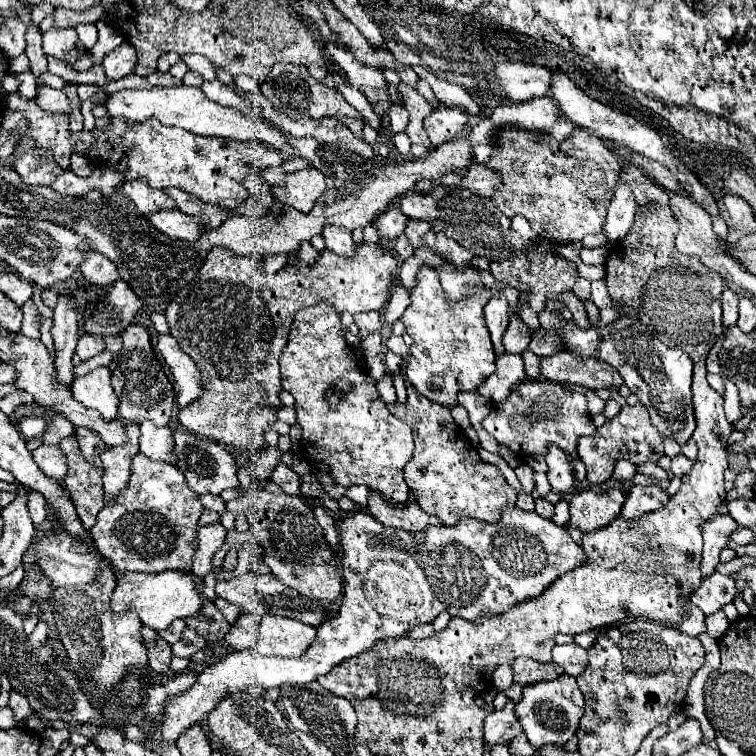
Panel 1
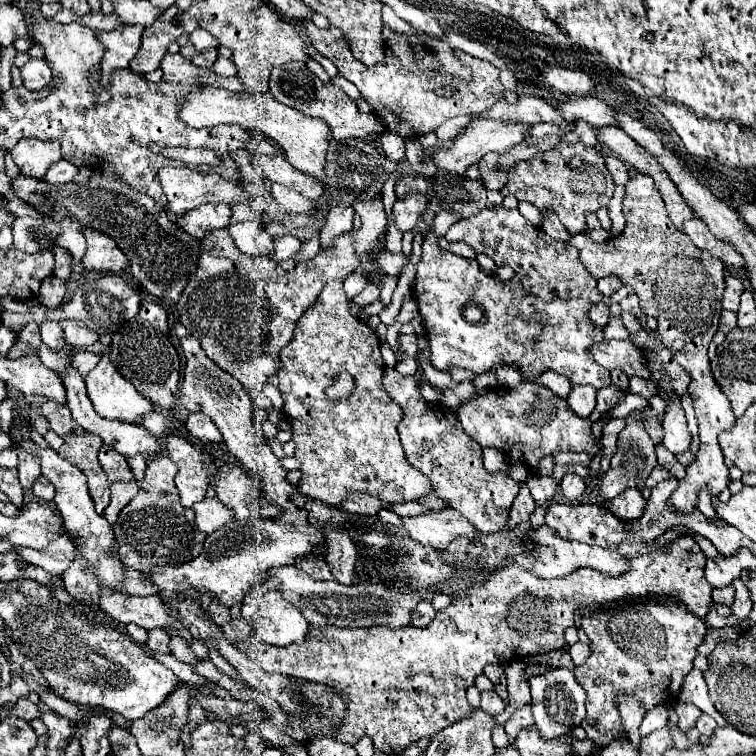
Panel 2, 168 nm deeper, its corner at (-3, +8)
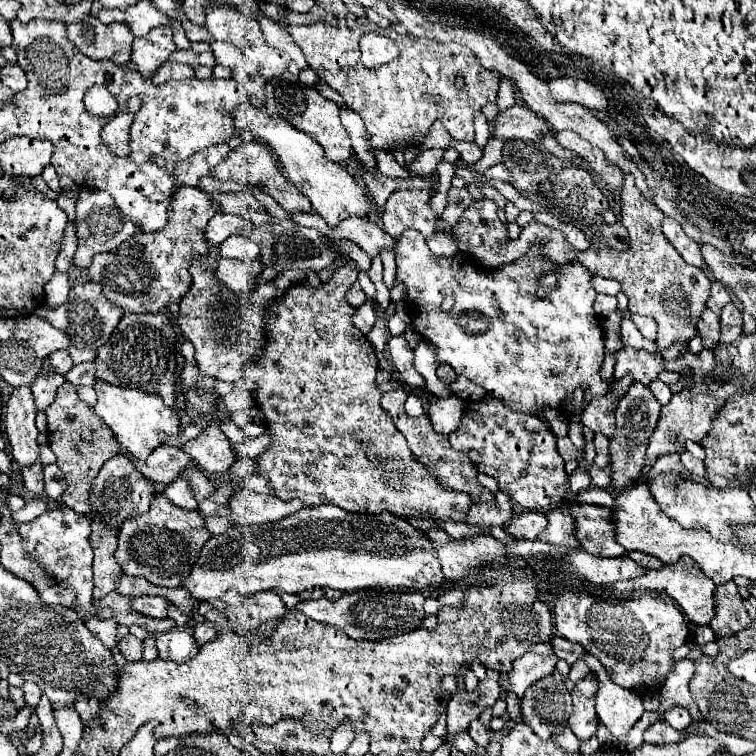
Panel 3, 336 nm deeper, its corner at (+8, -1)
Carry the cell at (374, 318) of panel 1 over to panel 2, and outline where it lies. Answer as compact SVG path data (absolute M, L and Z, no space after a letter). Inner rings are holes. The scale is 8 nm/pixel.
M369 281L369 283L367 283L367 287L365 287L359 295L355 295L355 297L353 297L353 303L355 303L355 305L359 305L359 307L365 307L365 305L373 303L375 299L379 299L379 287L377 287L377 283Z

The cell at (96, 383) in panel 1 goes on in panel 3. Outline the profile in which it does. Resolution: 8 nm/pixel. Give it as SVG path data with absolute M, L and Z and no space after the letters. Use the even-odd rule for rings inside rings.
M96 380L94 382L94 392L98 396L96 404L94 404L94 414L112 430L114 438L120 442L122 448L126 448L130 454L134 454L140 460L146 460L146 456L162 444L160 440L160 432L164 434L172 434L172 436L180 436L180 420L178 414L168 408L160 396L154 394L142 394L138 390L130 390L130 388L120 388L120 386L112 386L108 382Z

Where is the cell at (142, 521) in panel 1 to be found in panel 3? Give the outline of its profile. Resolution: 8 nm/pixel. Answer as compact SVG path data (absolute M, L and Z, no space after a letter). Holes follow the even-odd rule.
M156 492L152 496L152 506L146 514L136 514L136 518L126 518L122 522L116 560L120 562L122 572L128 576L142 576L150 584L176 588L190 574L208 538L210 532L206 532L204 520L198 510L190 512L184 508L176 508L162 492Z

